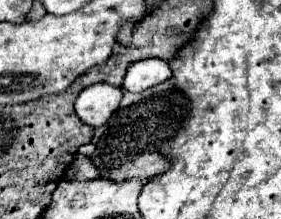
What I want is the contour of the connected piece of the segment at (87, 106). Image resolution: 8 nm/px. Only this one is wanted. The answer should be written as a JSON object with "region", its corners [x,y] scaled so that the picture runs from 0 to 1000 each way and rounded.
{"region":[[[342,379],[306,397],[270,452],[270,525],[292,562],[320,580],[370,571],[391,525],[420,498],[434,461],[434,406],[384,388],[384,379]]]}

